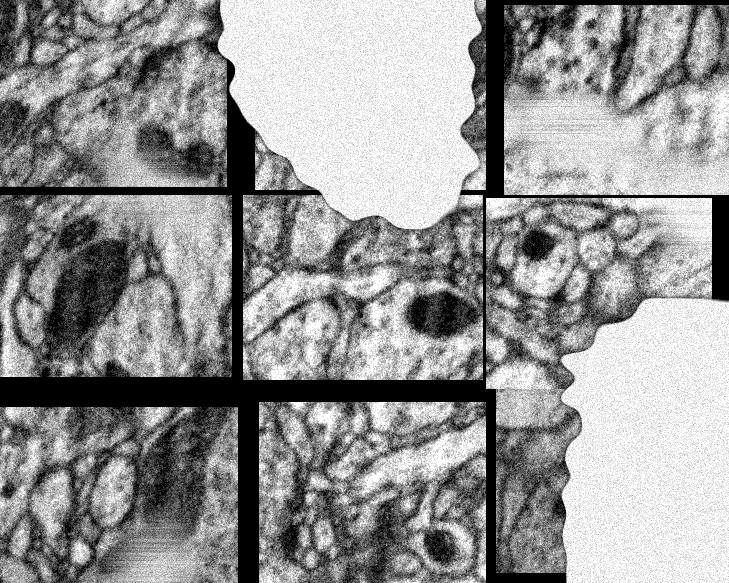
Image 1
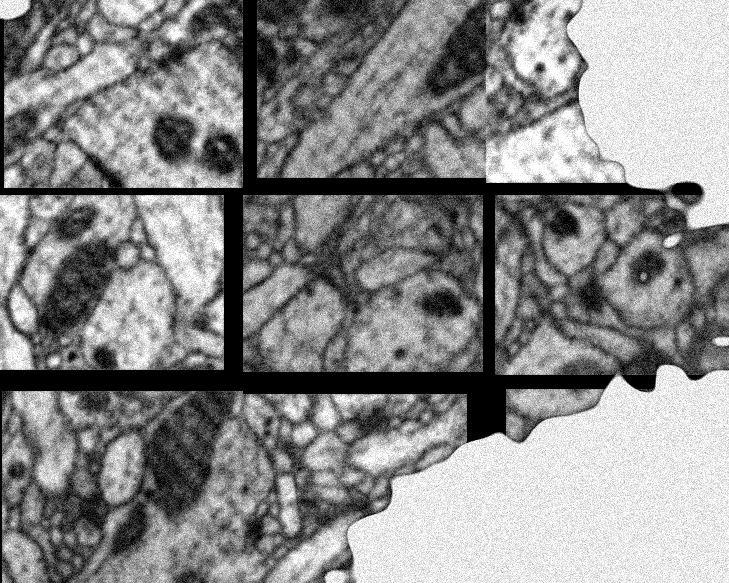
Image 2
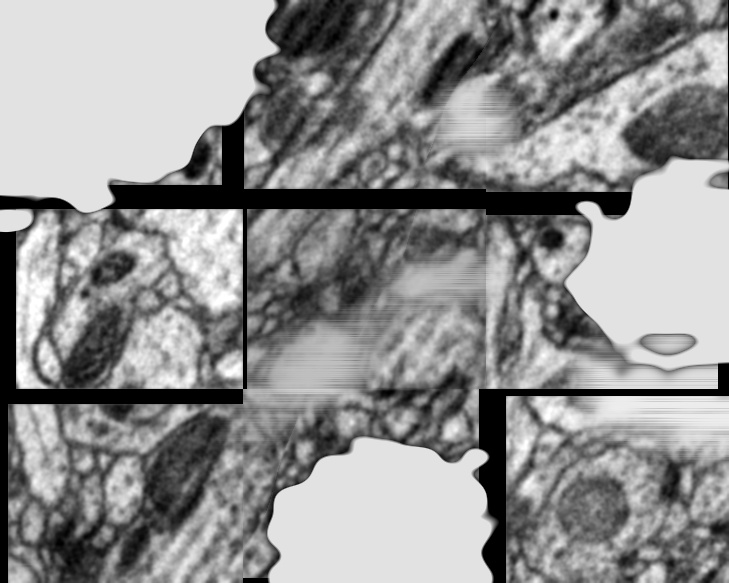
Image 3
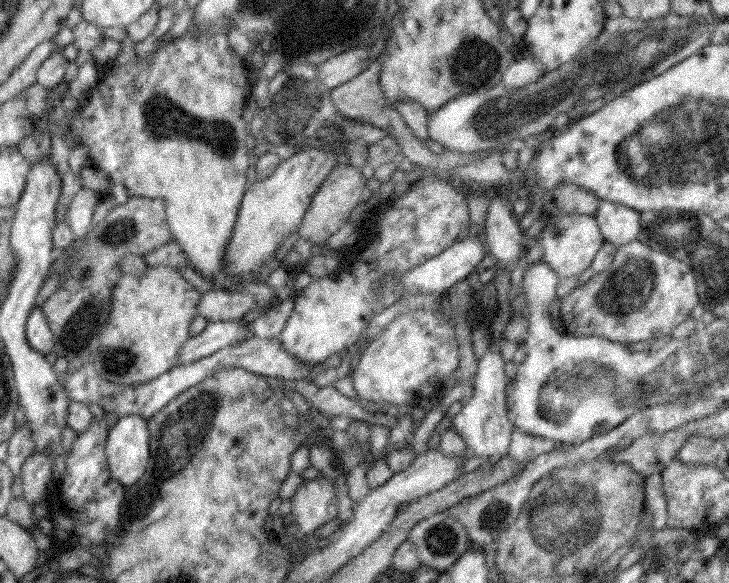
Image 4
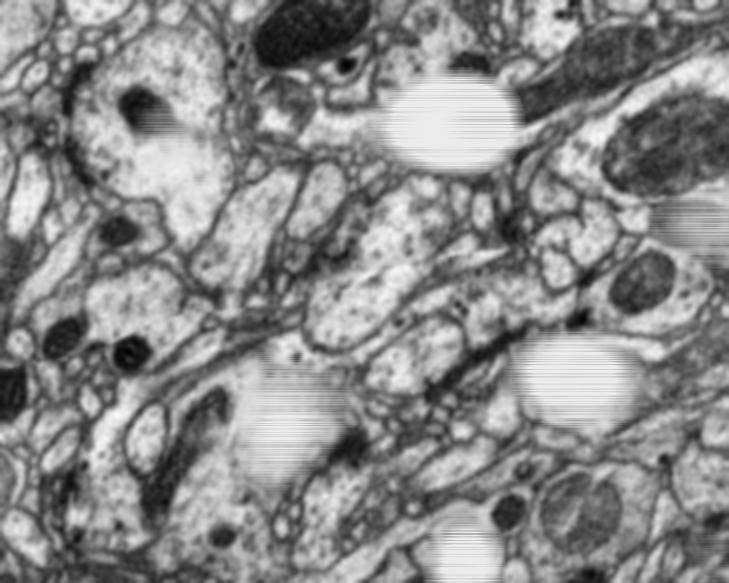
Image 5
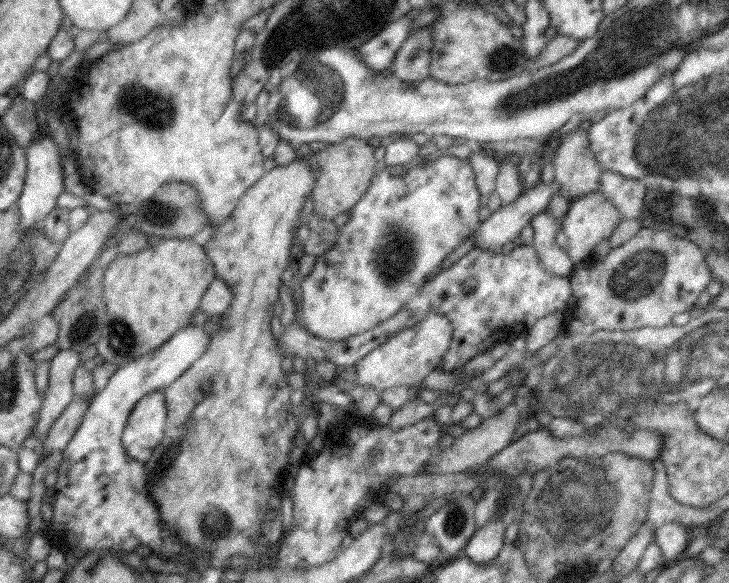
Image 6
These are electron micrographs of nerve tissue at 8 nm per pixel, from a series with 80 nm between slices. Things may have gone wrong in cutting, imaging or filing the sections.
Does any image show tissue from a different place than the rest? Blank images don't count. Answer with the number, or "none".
none

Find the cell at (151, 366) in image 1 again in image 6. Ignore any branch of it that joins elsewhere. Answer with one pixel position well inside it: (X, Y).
(150, 295)

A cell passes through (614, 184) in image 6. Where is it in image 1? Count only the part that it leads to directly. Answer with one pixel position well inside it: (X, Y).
(596, 247)

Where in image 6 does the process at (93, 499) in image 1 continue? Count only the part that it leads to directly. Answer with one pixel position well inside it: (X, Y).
(145, 429)

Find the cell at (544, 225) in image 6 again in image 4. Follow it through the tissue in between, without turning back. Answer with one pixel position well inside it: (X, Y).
(569, 390)

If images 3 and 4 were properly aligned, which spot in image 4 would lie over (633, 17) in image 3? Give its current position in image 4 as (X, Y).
(626, 37)

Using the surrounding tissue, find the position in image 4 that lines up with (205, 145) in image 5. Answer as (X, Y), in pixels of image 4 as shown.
(220, 141)

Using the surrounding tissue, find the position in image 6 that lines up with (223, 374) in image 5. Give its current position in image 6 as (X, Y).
(219, 366)

